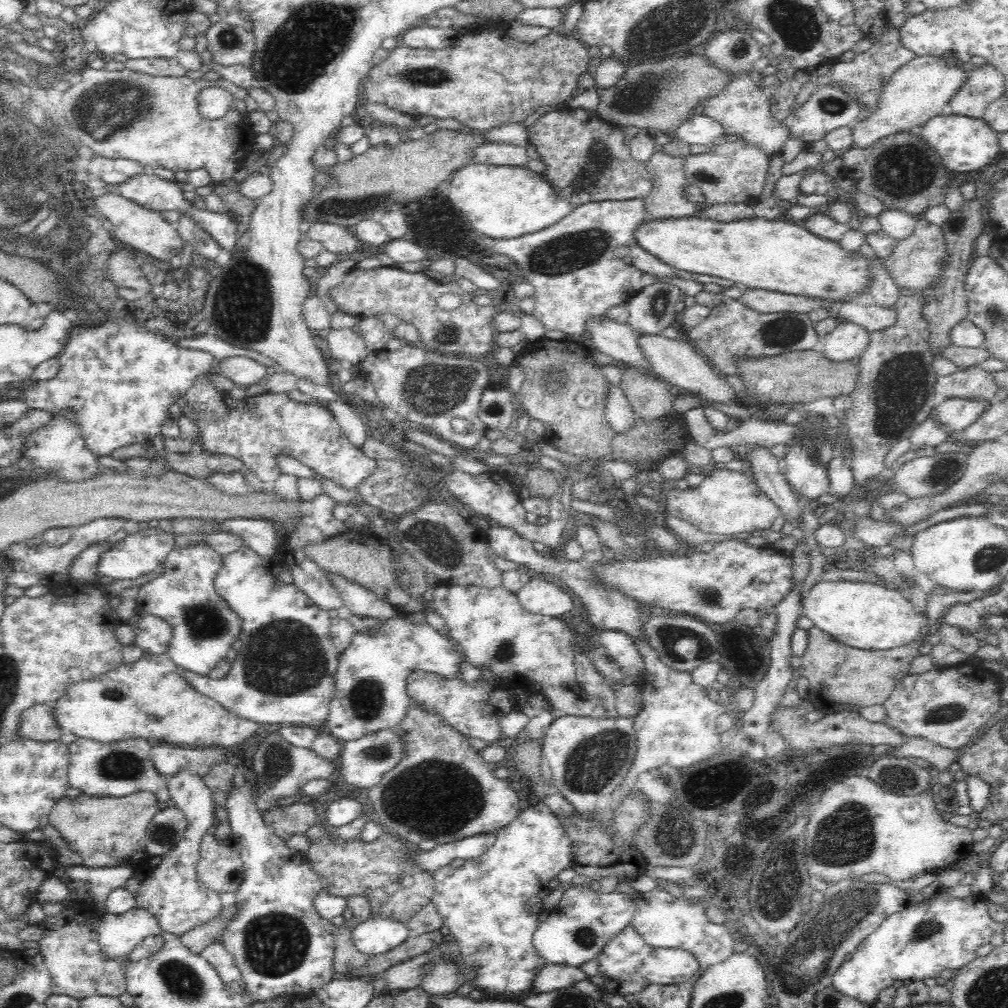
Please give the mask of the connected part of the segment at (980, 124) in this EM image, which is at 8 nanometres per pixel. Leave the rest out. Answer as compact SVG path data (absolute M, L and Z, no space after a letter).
M938 115L921 126L922 140L931 146L942 159L943 165L954 172L970 172L986 168L999 150L999 133L992 130L983 119L970 118L962 115Z

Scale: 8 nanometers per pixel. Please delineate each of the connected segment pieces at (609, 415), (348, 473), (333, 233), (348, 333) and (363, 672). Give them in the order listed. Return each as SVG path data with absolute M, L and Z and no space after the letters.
M608 383L606 402L604 402L604 415L610 427L616 432L630 430L635 415L621 386Z
M206 374L206 376L200 376L198 380L196 380L195 386L186 393L186 401L189 403L189 406L183 411L184 416L186 418L190 418L201 431L201 436L203 440L200 442L200 446L206 450L206 452L211 454L224 454L225 456L236 457L241 462L246 464L246 467L252 472L252 474L256 474L262 482L274 482L278 476L280 476L280 468L276 465L276 454L286 454L287 456L292 456L295 460L298 460L301 464L308 466L312 471L316 472L316 474L320 476L324 476L326 479L332 479L340 488L345 488L348 491L352 491L356 493L358 491L358 486L360 486L360 482L364 482L364 480L368 480L377 472L377 462L372 458L369 458L366 454L363 453L361 449L358 449L352 446L349 441L344 438L341 434L341 429L337 424L334 416L331 414L331 411L327 408L327 402L321 401L319 399L312 399L310 402L296 402L290 400L288 394L262 394L260 396L254 397L246 397L241 401L234 401L230 399L225 394L218 393L216 389L210 383L210 379L208 378L210 374Z
M310 222L303 236L321 242L324 250L334 252L340 258L347 257L358 248L358 241L354 238L351 227L329 222Z
M352 326L328 328L322 335L328 342L330 361L334 366L358 365L368 354L361 336Z
M392 618L384 624L377 632L357 632L350 648L339 656L335 695L322 722L322 727L339 742L352 742L382 730L397 732L410 698L407 678L414 669L438 673L442 678L460 673L458 663L463 658L427 622L413 624L405 618Z

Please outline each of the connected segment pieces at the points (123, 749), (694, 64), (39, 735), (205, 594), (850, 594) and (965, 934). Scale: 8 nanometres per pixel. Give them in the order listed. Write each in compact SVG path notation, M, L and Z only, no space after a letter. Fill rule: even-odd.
M77 738L69 745L69 786L79 788L83 790L83 794L95 797L125 797L127 794L150 791L160 802L168 802L167 781L158 774L149 757L152 744L142 738L109 743Z
M686 54L664 59L663 62L640 64L626 70L614 86L600 91L595 114L612 126L636 126L656 133L667 133L672 140L663 146L662 151L674 158L684 158L689 155L690 146L675 137L675 130L728 79L725 72L708 65L704 56Z
M51 703L31 706L20 718L20 735L26 738L48 742L60 739L62 734Z
M204 542L168 554L159 575L138 587L138 610L165 620L172 629L167 654L172 662L186 670L208 676L207 672L226 658L232 643L239 639L239 618L221 596L214 592L213 582L221 565L221 555Z
M827 575L803 598L803 616L815 627L846 646L862 650L890 650L921 636L922 615L899 590L874 582L850 581Z
M944 892L937 893L926 905L909 905L897 914L886 918L870 936L866 937L861 946L852 954L848 962L844 962L831 978L831 987L842 996L859 999L860 1002L872 1006L878 993L896 980L912 981L924 978L937 978L942 970L956 970L976 958L975 951L980 945L988 944L992 932L1002 932L1004 924L997 924L987 912L983 898L966 899L948 898Z

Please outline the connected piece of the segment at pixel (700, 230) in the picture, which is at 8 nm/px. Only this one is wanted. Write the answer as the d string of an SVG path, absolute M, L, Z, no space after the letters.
M700 215L690 218L672 218L658 222L644 222L637 234L638 245L650 254L669 264L674 270L686 270L696 274L710 274L735 284L743 284L748 289L762 289L805 296L831 304L831 310L837 305L852 302L866 294L872 284L872 261L858 251L848 250L839 241L822 238L812 234L802 223L768 221L760 218L746 218L738 222L714 222Z

